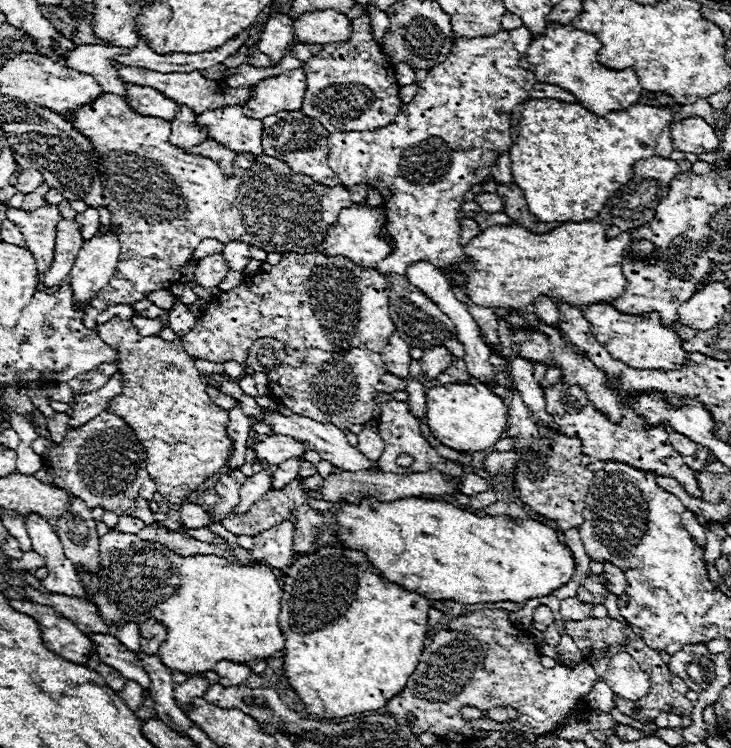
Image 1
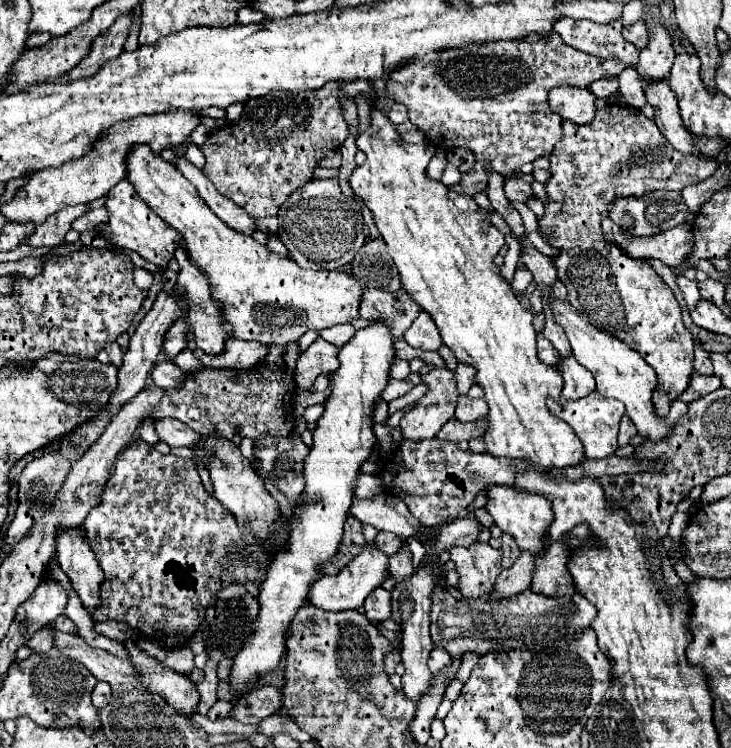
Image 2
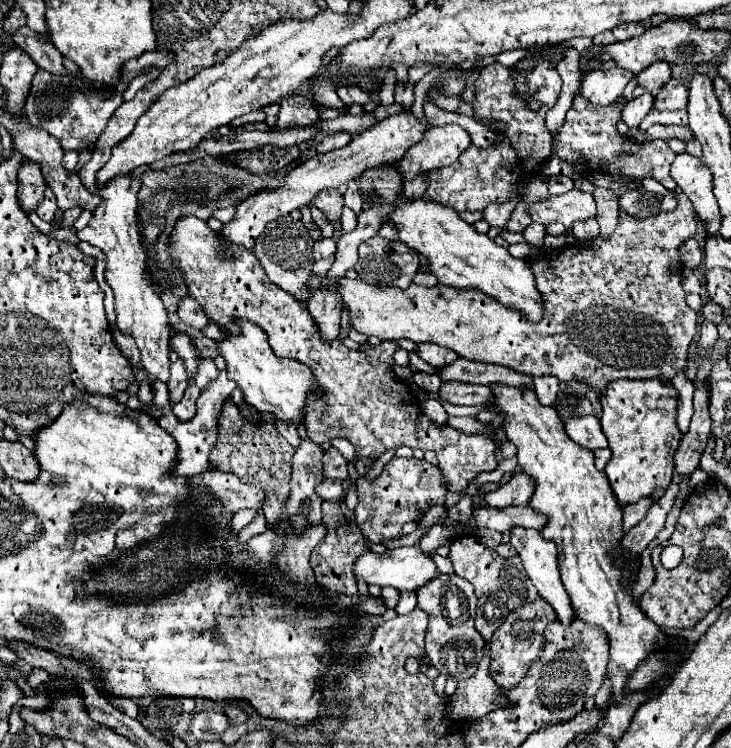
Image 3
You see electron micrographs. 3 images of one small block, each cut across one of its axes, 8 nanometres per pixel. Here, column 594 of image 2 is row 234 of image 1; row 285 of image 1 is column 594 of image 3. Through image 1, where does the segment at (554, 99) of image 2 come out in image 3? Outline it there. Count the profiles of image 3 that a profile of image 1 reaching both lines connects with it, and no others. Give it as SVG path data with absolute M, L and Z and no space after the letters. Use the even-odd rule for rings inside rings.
M616 66L610 70L588 72L582 80L580 94L594 106L608 106L624 92L624 86L630 82L630 78L632 72Z

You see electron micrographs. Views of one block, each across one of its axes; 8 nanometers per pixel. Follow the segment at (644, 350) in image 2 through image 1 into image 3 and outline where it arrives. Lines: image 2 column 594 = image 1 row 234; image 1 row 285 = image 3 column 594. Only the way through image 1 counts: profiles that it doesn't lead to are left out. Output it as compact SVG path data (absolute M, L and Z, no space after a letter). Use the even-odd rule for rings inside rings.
M578 96L572 108L566 114L562 128L554 134L554 156L566 160L568 164L582 166L588 174L604 172L612 176L614 182L632 182L640 178L654 178L664 184L668 190L676 188L676 182L670 178L670 166L674 162L674 152L666 146L664 140L650 142L632 142L630 138L618 134L616 124L620 120L620 110L616 104L608 104L604 108L594 108Z

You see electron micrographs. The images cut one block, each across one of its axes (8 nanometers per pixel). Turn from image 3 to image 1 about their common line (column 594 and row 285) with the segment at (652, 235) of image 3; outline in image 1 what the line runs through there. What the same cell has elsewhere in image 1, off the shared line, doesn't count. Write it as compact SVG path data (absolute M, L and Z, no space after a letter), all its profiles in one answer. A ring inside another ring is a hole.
M288 252L282 256L282 262L272 266L272 272L260 272L252 278L246 278L240 286L230 292L222 292L210 298L194 328L182 336L182 346L190 356L204 358L210 362L226 362L236 360L244 364L248 350L254 340L260 338L276 338L284 342L284 346L294 350L320 348L326 352L334 350L374 350L382 352L388 344L388 338L394 334L394 324L388 312L388 280L378 270L368 270L364 266L356 266L350 258L340 256L324 256L320 252L296 254Z

